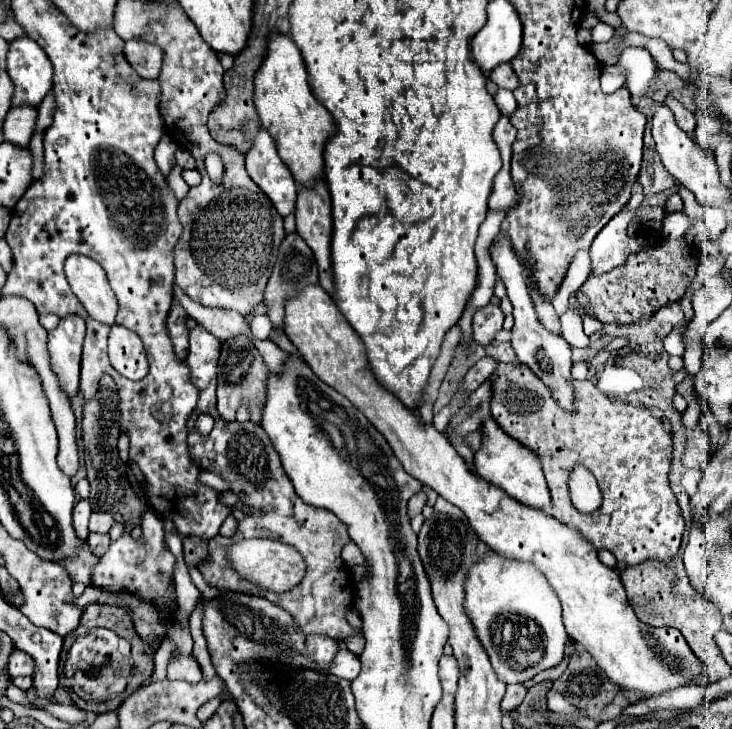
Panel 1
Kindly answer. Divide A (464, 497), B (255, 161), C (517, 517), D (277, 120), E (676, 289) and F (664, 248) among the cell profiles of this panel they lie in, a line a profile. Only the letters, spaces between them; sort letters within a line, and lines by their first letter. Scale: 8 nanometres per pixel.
A C
B
D
E F

